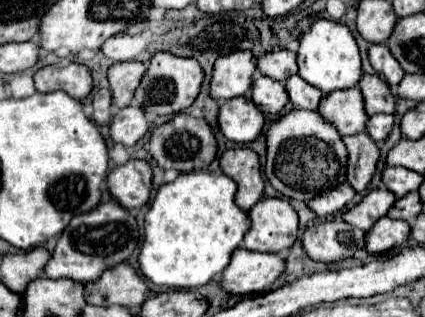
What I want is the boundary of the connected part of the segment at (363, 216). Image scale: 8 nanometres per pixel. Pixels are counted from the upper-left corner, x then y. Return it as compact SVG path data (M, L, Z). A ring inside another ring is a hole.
M388 189L370 191L358 205L348 209L342 217L346 223L370 231L378 219L382 219L390 207L396 203L396 195Z

